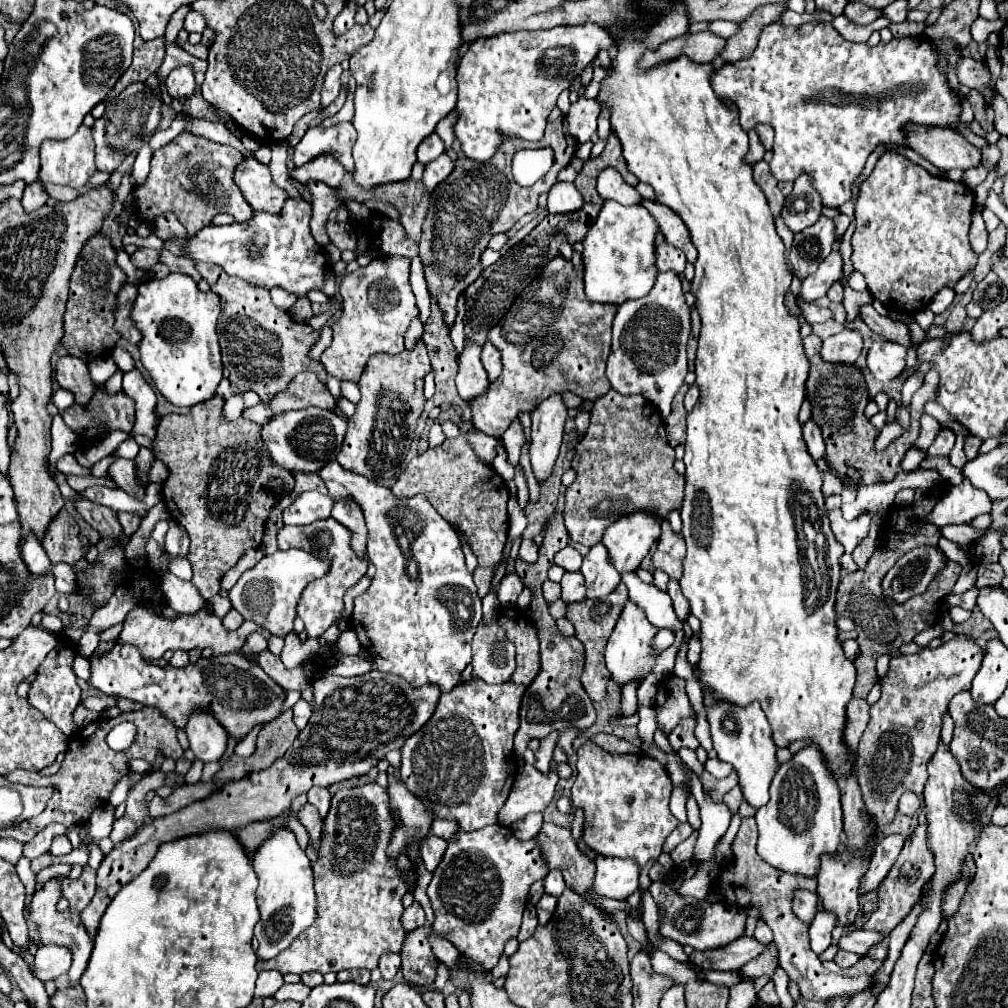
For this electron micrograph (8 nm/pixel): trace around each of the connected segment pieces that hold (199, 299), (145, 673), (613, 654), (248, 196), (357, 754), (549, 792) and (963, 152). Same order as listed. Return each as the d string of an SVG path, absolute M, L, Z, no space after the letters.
M170 273L164 279L148 279L138 287L138 299L132 309L132 319L142 331L140 359L154 379L156 389L178 407L194 407L216 395L216 387L222 381L222 355L216 335L216 323L220 315L220 299L212 291L202 293L188 275Z
M100 641L96 651L90 655L90 679L88 685L102 691L104 695L128 697L142 703L144 707L154 707L164 719L172 721L176 727L184 727L188 715L194 709L206 707L224 725L230 737L242 739L252 731L254 725L276 719L282 713L286 693L276 685L260 665L248 661L242 653L198 659L198 663L184 669L174 669L170 665L156 665L142 659L136 653L136 645L122 641Z
M626 601L626 607L614 627L614 633L608 639L606 645L606 667L612 675L612 681L618 687L624 687L632 681L642 681L646 679L648 673L652 673L654 665L656 665L656 655L652 651L652 643L654 643L654 635L658 633L658 629L644 617L642 609L638 609L634 603Z
M244 159L236 169L234 181L254 213L280 213L288 199L288 193L272 181L270 169L256 159Z
M378 669L358 677L322 673L314 679L312 689L314 713L282 759L274 761L264 771L248 773L240 781L226 783L220 791L178 813L142 825L132 837L124 839L104 857L96 875L96 895L82 911L82 923L92 937L114 895L150 865L162 843L220 829L232 831L252 821L278 817L290 809L296 795L306 793L312 785L330 787L332 783L368 773L388 751L400 749L404 741L432 717L436 701L440 699L440 689L434 685L412 689L402 677L392 677L392 673L380 673Z
M525 763L516 771L512 793L504 803L504 809L498 813L498 823L512 825L532 811L544 811L554 797L556 783L558 775L554 767L550 767L550 771L544 775L536 771L533 765Z
M912 127L908 131L908 145L944 171L966 171L970 167L978 167L982 161L980 149L970 145L958 131L952 129Z

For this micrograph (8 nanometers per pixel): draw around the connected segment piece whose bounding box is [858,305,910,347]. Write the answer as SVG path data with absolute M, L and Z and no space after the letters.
M864 305L858 315L874 333L886 337L888 341L896 341L904 347L910 347L910 329L904 323L892 321L890 317L882 317L872 305Z

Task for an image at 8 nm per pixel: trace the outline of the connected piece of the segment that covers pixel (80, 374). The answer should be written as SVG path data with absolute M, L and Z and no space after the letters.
M70 355L60 357L54 367L54 373L60 389L70 391L78 405L88 405L96 391L96 385L92 385L90 371L84 361Z

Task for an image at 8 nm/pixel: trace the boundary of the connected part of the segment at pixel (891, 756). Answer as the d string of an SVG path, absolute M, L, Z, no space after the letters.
M958 633L938 649L924 647L914 655L894 655L890 659L888 675L880 679L882 695L870 709L870 723L856 751L858 785L866 809L880 829L894 819L898 799L904 791L922 795L924 783L928 781L926 765L936 753L948 703L956 693L970 689L982 657L982 647L970 635Z

